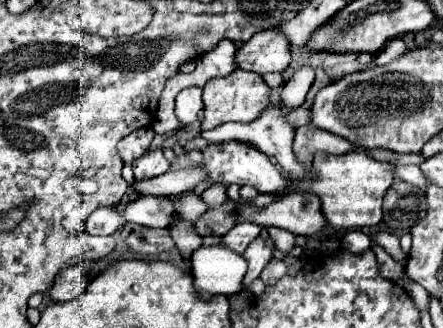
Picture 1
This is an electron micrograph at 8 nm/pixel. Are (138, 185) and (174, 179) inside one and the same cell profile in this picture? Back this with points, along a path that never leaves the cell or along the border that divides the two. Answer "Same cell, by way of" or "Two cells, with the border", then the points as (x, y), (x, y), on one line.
Same cell, by way of (156, 188)

